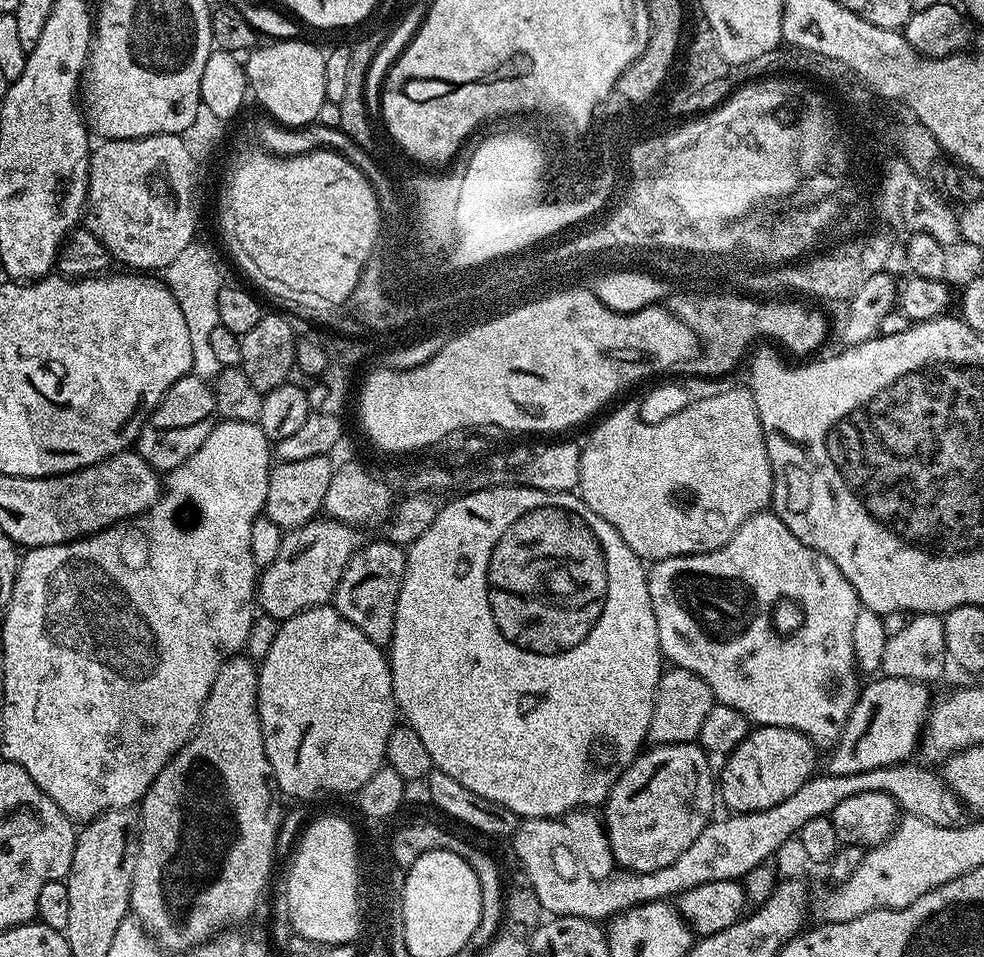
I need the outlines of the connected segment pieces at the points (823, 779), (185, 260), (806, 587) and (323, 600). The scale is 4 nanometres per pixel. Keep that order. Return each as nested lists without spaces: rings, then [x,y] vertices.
[[[905,762],[902,764],[890,764],[887,768],[875,768],[866,770],[862,774],[842,774],[834,776],[831,774],[813,774],[806,782],[802,782],[802,787],[795,794],[790,794],[786,802],[778,802],[778,806],[770,806],[761,812],[738,812],[725,815],[725,820],[713,819],[694,838],[685,852],[678,854],[670,866],[662,866],[662,870],[650,872],[629,872],[618,868],[610,850],[607,832],[604,829],[603,821],[596,815],[591,816],[588,810],[573,810],[563,818],[547,816],[546,818],[525,819],[517,827],[510,837],[512,852],[520,860],[522,866],[530,874],[532,891],[538,896],[538,902],[545,913],[557,916],[577,916],[597,922],[609,919],[619,912],[634,905],[645,904],[652,900],[668,900],[675,897],[687,888],[702,886],[702,882],[722,882],[723,880],[743,881],[749,872],[761,867],[768,859],[787,842],[788,839],[795,837],[810,818],[819,816],[831,817],[834,806],[842,802],[845,798],[852,798],[854,794],[863,792],[885,792],[894,798],[897,808],[901,813],[922,818],[926,822],[934,822],[934,826],[943,828],[958,828],[965,823],[966,806],[954,794],[952,787],[944,781],[943,775],[939,771],[931,772],[923,763],[912,764]]]
[[[202,240],[192,241],[190,246],[186,246],[185,250],[162,270],[162,279],[174,294],[190,333],[191,375],[210,382],[222,369],[221,363],[212,351],[210,341],[211,331],[220,324],[218,290],[223,288],[225,283],[216,254]]]
[[[765,510],[754,514],[737,532],[732,533],[730,542],[712,552],[697,552],[695,556],[671,556],[668,560],[655,561],[648,572],[648,589],[658,626],[661,653],[667,659],[669,656],[675,667],[698,674],[698,678],[702,678],[706,686],[710,686],[715,703],[742,710],[748,721],[756,726],[793,728],[817,746],[831,746],[836,743],[854,710],[862,687],[854,654],[854,614],[858,614],[862,605],[856,596],[854,586],[850,586],[842,570],[838,570],[838,566],[834,566],[834,562],[830,562],[826,554],[798,542],[798,538],[790,534],[790,526],[786,526],[786,522],[782,522],[782,518],[778,518],[775,511]]]
[[[317,518],[284,532],[282,546],[270,566],[258,576],[258,608],[265,616],[281,622],[307,608],[327,605],[336,595],[336,587],[358,547],[353,525],[331,518]]]

